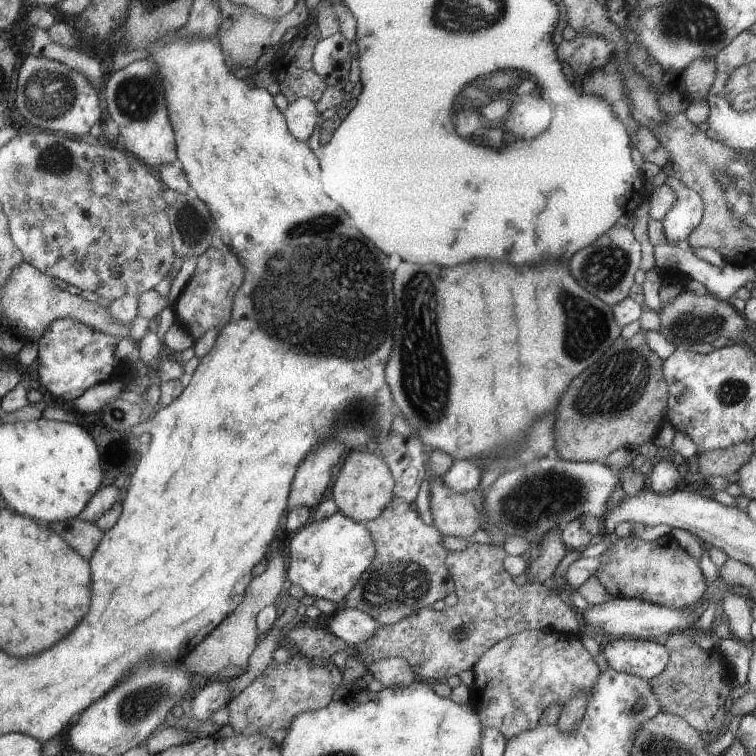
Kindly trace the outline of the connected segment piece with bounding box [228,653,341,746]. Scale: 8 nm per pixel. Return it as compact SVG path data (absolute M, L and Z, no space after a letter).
M299 653L290 656L286 663L272 660L259 676L229 700L228 724L235 733L245 736L261 735L279 746L294 716L327 706L339 686L341 674L332 661L313 665L306 656Z

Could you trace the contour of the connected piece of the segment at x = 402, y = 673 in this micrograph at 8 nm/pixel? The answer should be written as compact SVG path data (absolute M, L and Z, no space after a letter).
M401 657L384 658L369 666L371 677L378 680L383 687L408 687L414 680L414 672L409 663Z

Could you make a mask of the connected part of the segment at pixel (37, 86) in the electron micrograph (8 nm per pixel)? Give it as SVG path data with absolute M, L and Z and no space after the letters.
M28 55L20 66L15 106L36 128L49 128L55 132L80 137L89 134L91 126L99 122L101 116L99 89L94 88L94 82L91 82L88 76L58 60L42 59L32 55Z

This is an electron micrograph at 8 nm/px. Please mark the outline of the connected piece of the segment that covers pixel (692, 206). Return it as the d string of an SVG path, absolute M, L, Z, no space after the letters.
M671 175L664 183L675 193L675 197L672 207L660 220L662 233L669 243L679 243L701 222L702 197Z

